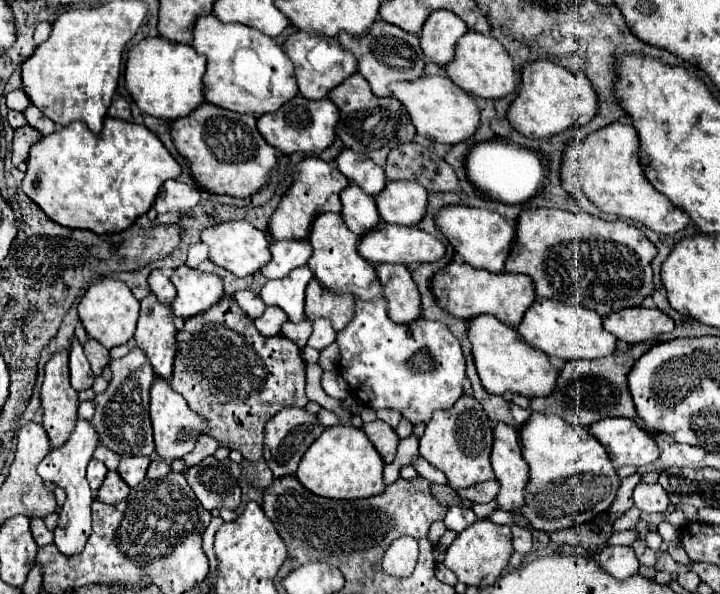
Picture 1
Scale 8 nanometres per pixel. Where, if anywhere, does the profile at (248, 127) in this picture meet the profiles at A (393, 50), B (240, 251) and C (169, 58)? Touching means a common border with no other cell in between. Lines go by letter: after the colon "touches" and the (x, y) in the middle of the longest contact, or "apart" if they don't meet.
A: apart
B: apart
C: touches (189, 113)

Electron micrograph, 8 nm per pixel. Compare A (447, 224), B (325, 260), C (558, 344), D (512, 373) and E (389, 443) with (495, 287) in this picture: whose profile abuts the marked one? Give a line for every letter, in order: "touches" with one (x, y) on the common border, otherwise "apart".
A: touches (483, 268)
B: apart
C: touches (525, 312)
D: touches (495, 318)
E: apart

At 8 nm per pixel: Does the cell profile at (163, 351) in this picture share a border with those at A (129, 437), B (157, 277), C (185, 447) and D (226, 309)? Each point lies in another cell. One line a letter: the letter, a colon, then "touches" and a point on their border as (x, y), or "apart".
A: touches (146, 359)
B: touches (158, 300)
C: touches (162, 377)
D: touches (174, 356)

